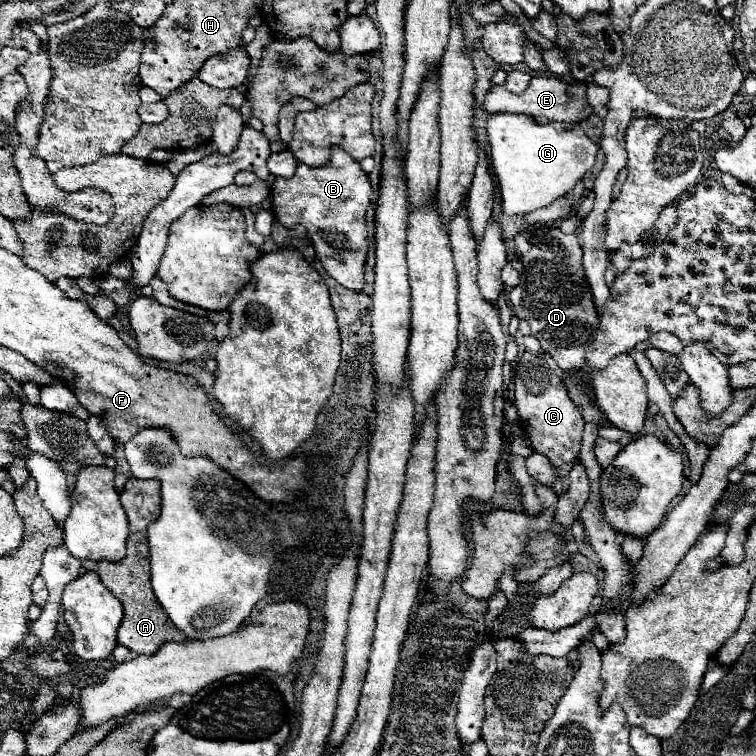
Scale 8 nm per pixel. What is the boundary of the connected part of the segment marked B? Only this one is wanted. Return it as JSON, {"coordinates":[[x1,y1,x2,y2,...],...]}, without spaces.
{"coordinates":[[332,147,330,151,330,161,324,167,308,167,298,163,294,177,284,179,284,177,276,177,274,185,272,185,272,201,270,201,270,209,274,213,274,217,288,229,296,227,296,225,304,225,310,231,316,255,320,259,320,263,324,265,326,273,336,279,340,285,360,291,364,287,364,265,366,265,366,253,368,253,368,231,366,231,366,209,370,205,372,199,372,185,368,179,368,173,362,171,360,163,354,161,352,157,348,157,348,153,344,153,340,147]]}

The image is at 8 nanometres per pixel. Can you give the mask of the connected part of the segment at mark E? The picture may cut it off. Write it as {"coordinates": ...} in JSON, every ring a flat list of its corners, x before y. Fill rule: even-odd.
{"coordinates":[[536,75,532,77,530,85,522,93,508,93,502,85,492,85,486,93,482,103,486,113,510,113,510,115,526,115,532,117,536,123,550,123,550,121,564,121,564,123,578,123,586,119,592,109,586,101,586,85,584,83,566,83,554,75]]}

